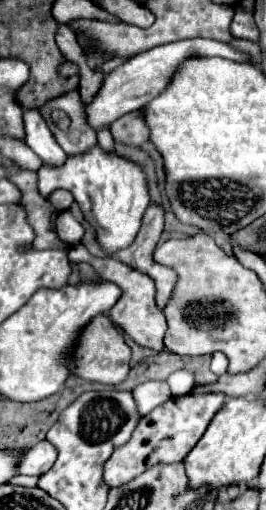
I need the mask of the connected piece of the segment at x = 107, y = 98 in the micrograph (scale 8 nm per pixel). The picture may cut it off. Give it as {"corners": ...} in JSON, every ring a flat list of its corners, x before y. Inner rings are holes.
{"corners":[[210,38,178,40,178,42,170,42,170,44,146,50,138,56,132,56,122,66,118,66,116,70,112,70,110,74,104,76,104,82,98,88,98,92,94,94,94,100,84,106,84,116,86,116,86,122,90,124,90,128,100,132,102,128,108,128,120,116,134,112,134,110,142,108,146,102,150,102,154,96,158,96,162,92,162,88,166,88,170,74,176,70,180,60,186,56,222,56,222,58,236,60,236,62,248,60,242,52,236,52,228,44,222,44,222,42,216,42]]}

